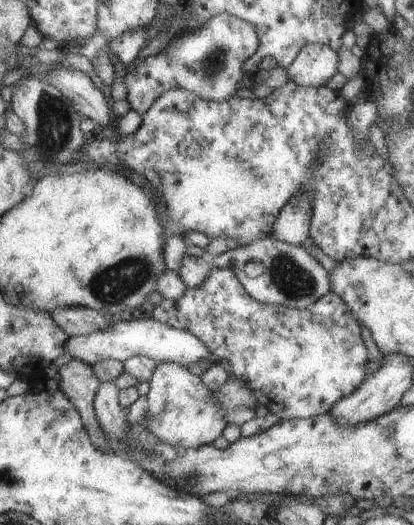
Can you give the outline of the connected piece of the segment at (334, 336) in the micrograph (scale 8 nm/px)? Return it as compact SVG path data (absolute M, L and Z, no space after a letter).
M213 267L210 271L210 276L199 287L189 288L182 296L176 300L162 299L160 304L155 307L149 307L147 310L147 317L150 317L162 324L182 329L190 332L199 338L207 347L208 350L215 356L217 360L228 360L230 364L230 371L235 375L235 378L245 382L249 389L254 392L255 399L258 404L266 406L270 413L277 414L281 420L286 419L309 419L313 416L325 415L337 400L343 396L348 396L355 388L360 386L360 383L367 375L367 364L370 362L368 359L368 348L364 345L360 335L360 326L357 318L352 314L351 310L346 306L346 303L340 298L339 294L330 290L323 294L317 301L305 309L295 309L283 307L282 305L269 305L262 304L254 300L239 283L236 278L235 272L232 269L217 269Z

